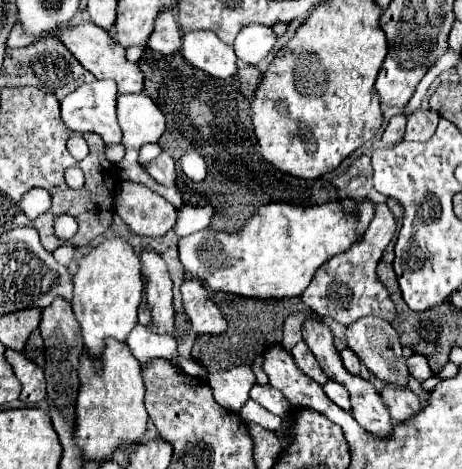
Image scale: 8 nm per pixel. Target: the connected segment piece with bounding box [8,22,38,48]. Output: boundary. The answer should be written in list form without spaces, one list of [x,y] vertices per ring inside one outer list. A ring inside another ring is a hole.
[[[16,22],[10,30],[10,36],[8,36],[8,48],[22,48],[22,46],[28,46],[32,42],[36,42],[38,38],[36,36],[30,36],[26,34],[26,30],[22,28],[20,22]]]

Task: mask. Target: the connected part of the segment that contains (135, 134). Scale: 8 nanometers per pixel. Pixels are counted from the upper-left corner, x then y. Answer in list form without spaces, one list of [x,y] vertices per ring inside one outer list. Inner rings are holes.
[[[138,92],[138,94],[120,94],[118,96],[118,122],[120,122],[120,128],[124,132],[122,136],[122,144],[126,148],[126,156],[124,160],[118,164],[120,166],[120,178],[122,180],[132,180],[132,182],[147,186],[154,192],[160,194],[166,198],[175,208],[179,208],[183,204],[182,195],[178,188],[165,187],[158,184],[153,178],[150,178],[142,166],[138,164],[138,150],[140,146],[148,144],[148,142],[158,142],[158,138],[164,134],[164,128],[166,128],[166,118],[164,114],[160,112],[160,108],[144,94],[144,92]]]

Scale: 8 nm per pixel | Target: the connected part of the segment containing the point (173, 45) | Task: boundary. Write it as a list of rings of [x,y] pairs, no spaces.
[[[162,8],[154,22],[154,32],[148,40],[148,48],[160,52],[160,54],[174,54],[182,48],[182,36],[180,28],[176,24],[176,18],[170,8]]]

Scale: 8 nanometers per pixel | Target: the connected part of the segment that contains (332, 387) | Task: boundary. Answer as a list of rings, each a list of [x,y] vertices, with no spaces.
[[[328,380],[328,382],[324,384],[324,392],[326,392],[326,396],[328,396],[334,404],[338,404],[342,410],[350,410],[348,394],[346,394],[346,390],[344,390],[340,384],[336,384],[336,382]]]

